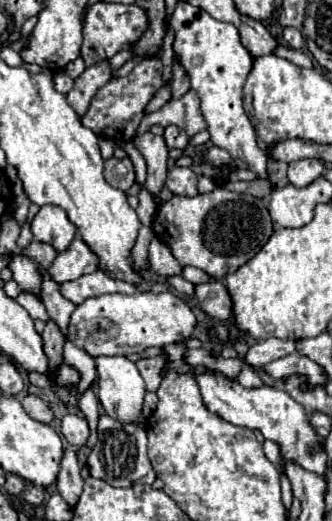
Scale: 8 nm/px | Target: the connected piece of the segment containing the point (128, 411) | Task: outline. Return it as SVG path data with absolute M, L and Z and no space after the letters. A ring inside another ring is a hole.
M96 356L98 370L98 400L106 414L116 418L118 422L142 422L140 410L146 394L144 380L132 360L126 356Z

